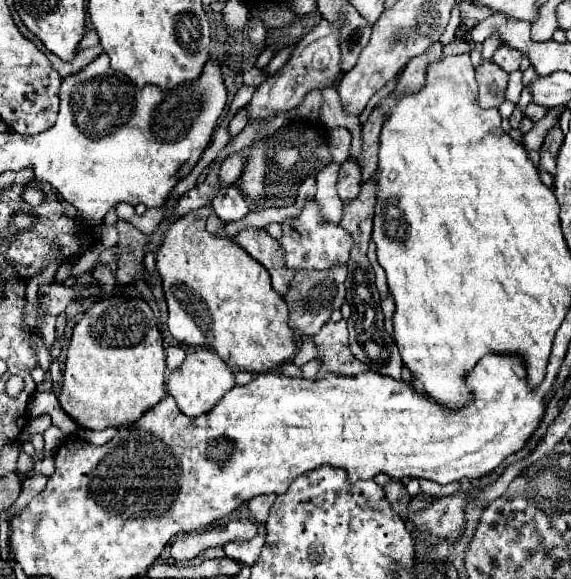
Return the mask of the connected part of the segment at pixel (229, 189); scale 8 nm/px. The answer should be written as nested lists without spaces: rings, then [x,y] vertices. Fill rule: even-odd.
[[[238,185],[222,187],[220,193],[216,195],[216,199],[212,201],[212,207],[214,207],[214,213],[222,221],[238,221],[250,211],[242,191],[238,189]]]

